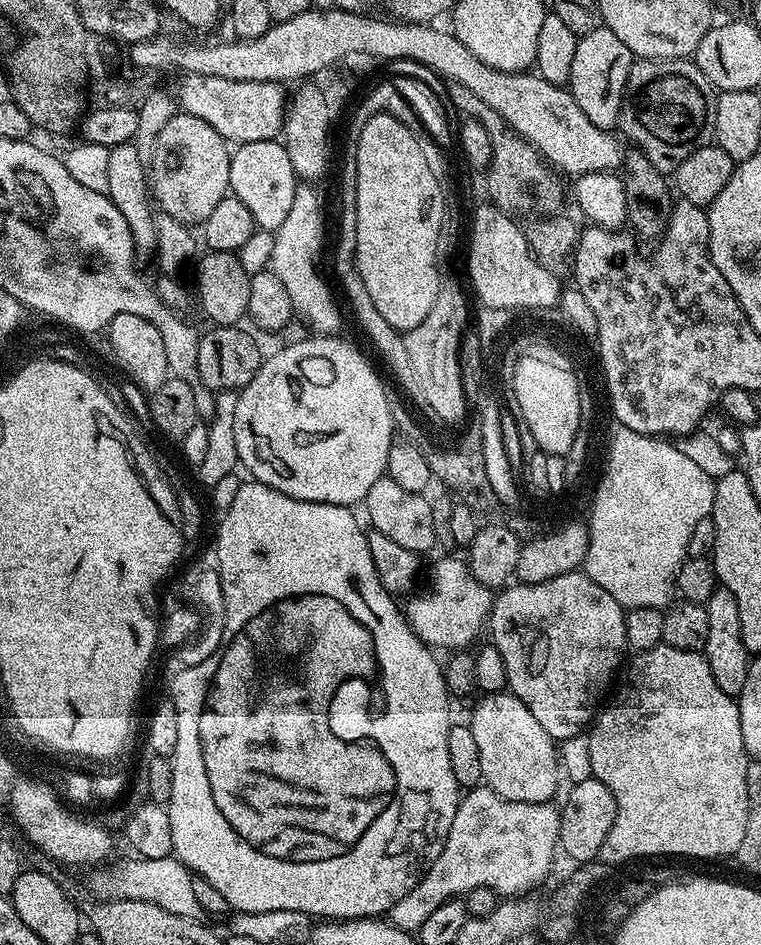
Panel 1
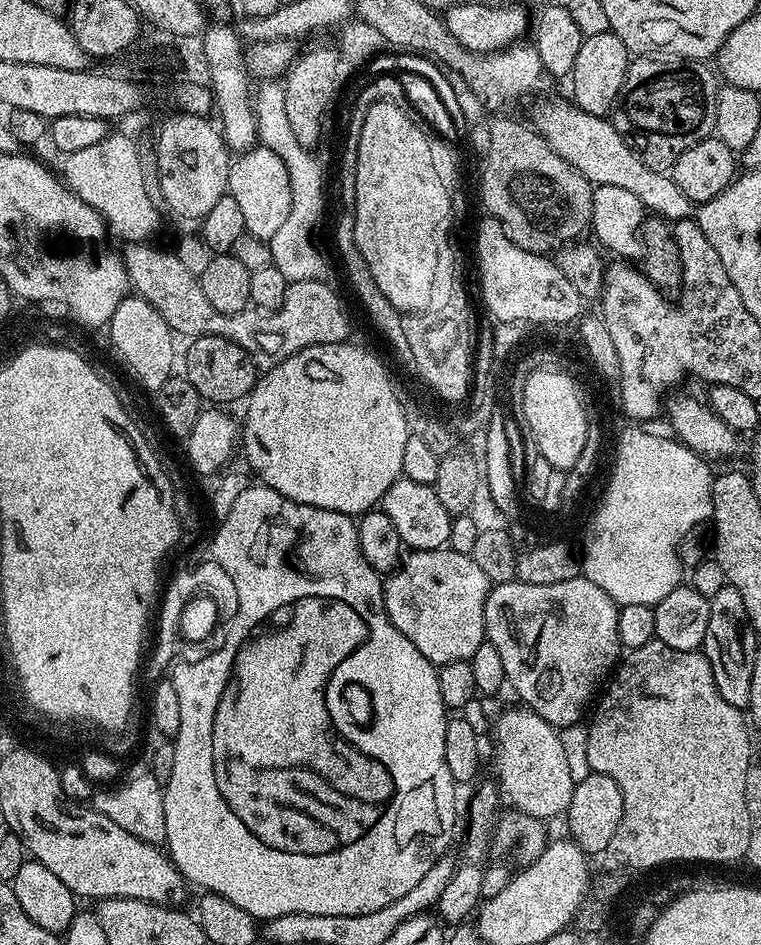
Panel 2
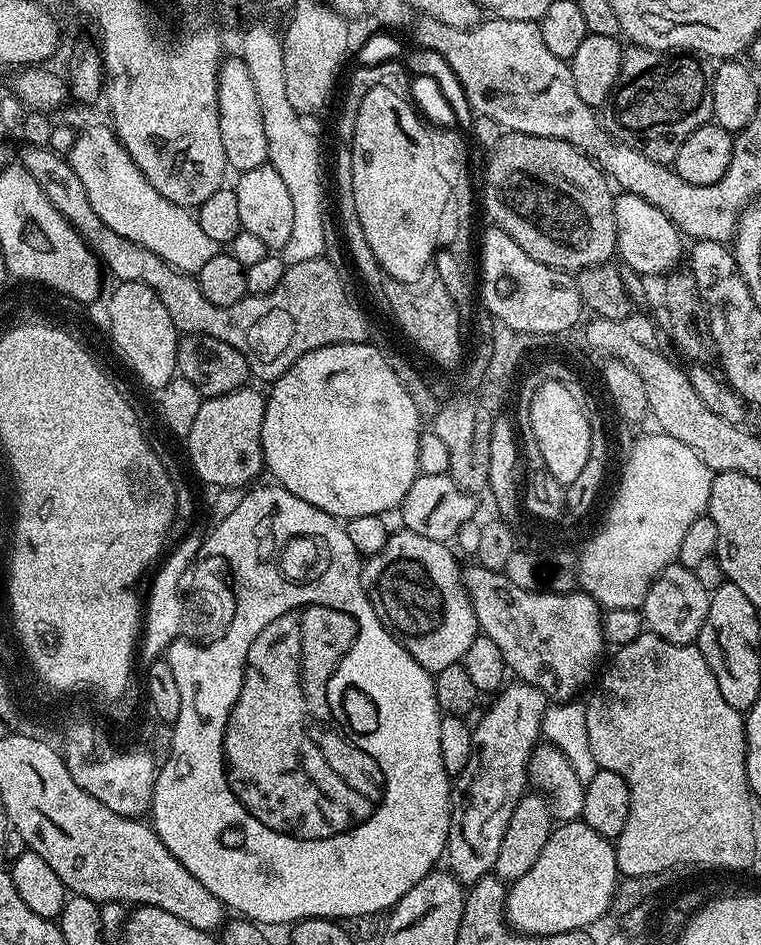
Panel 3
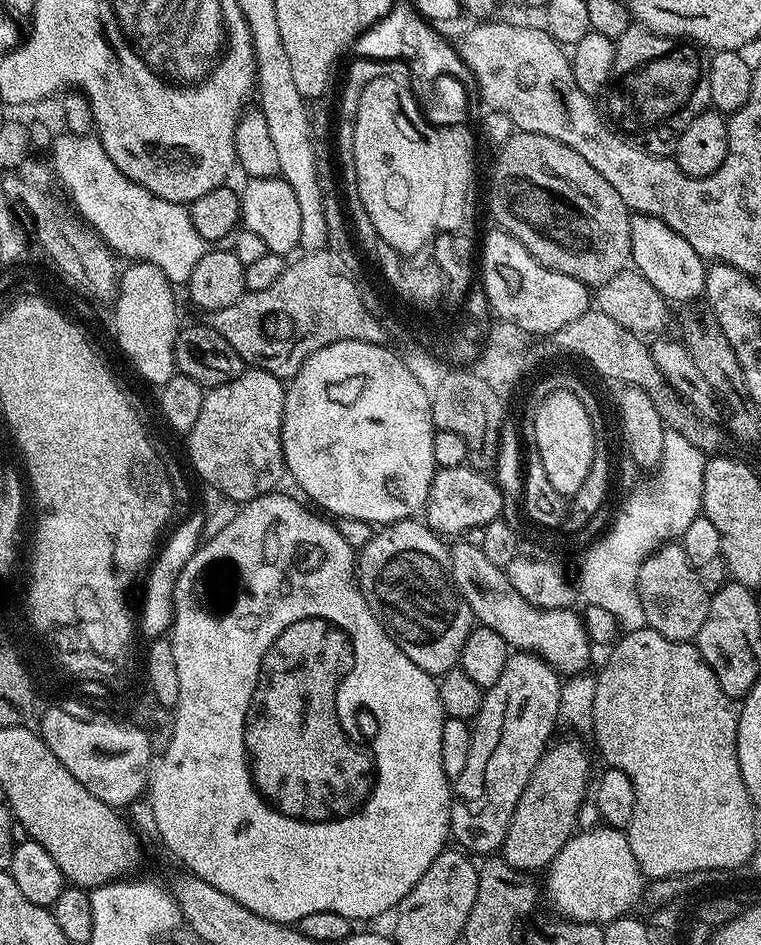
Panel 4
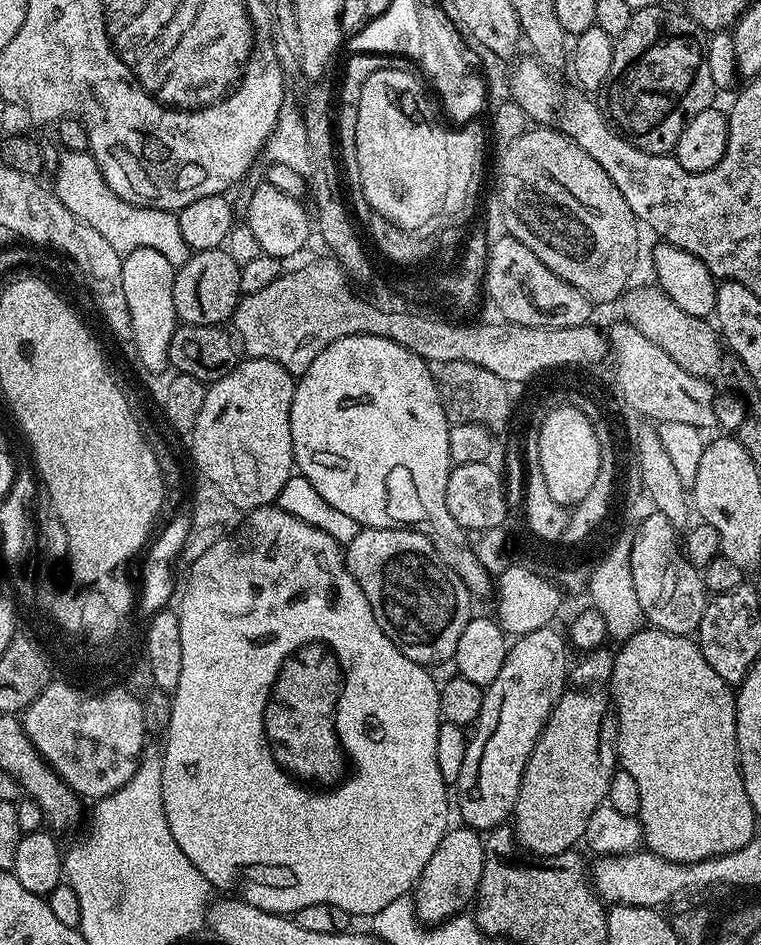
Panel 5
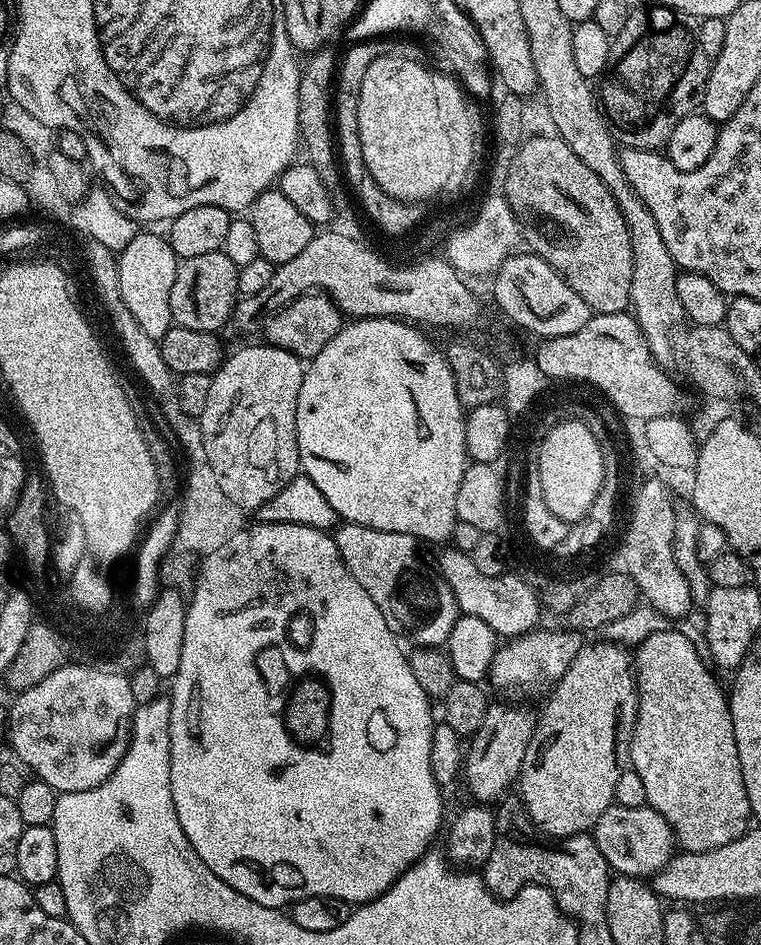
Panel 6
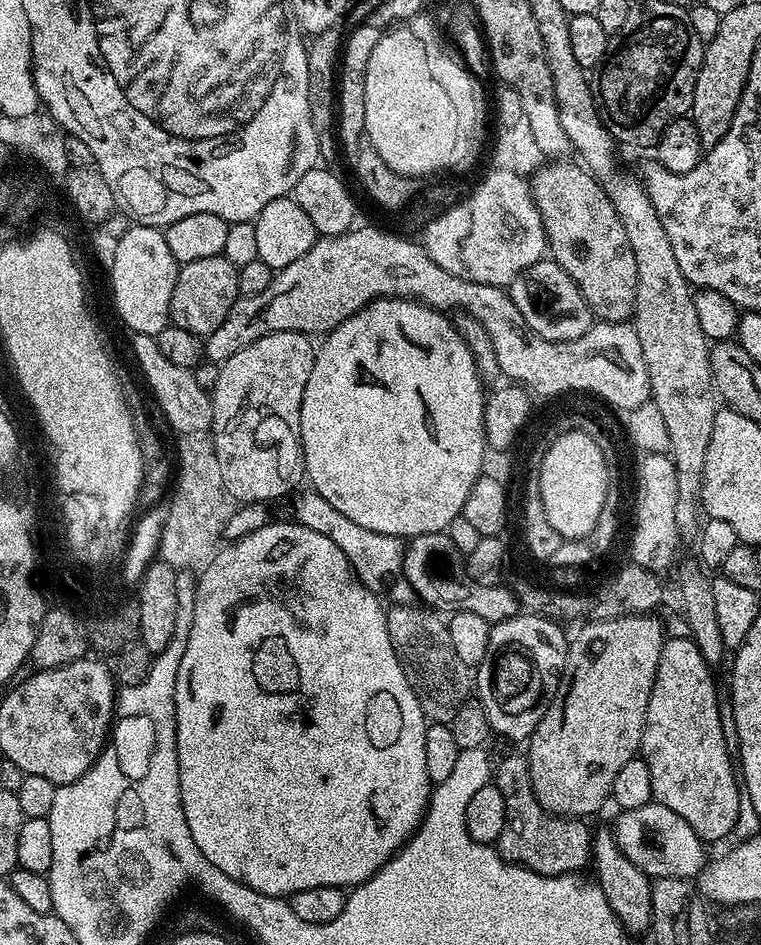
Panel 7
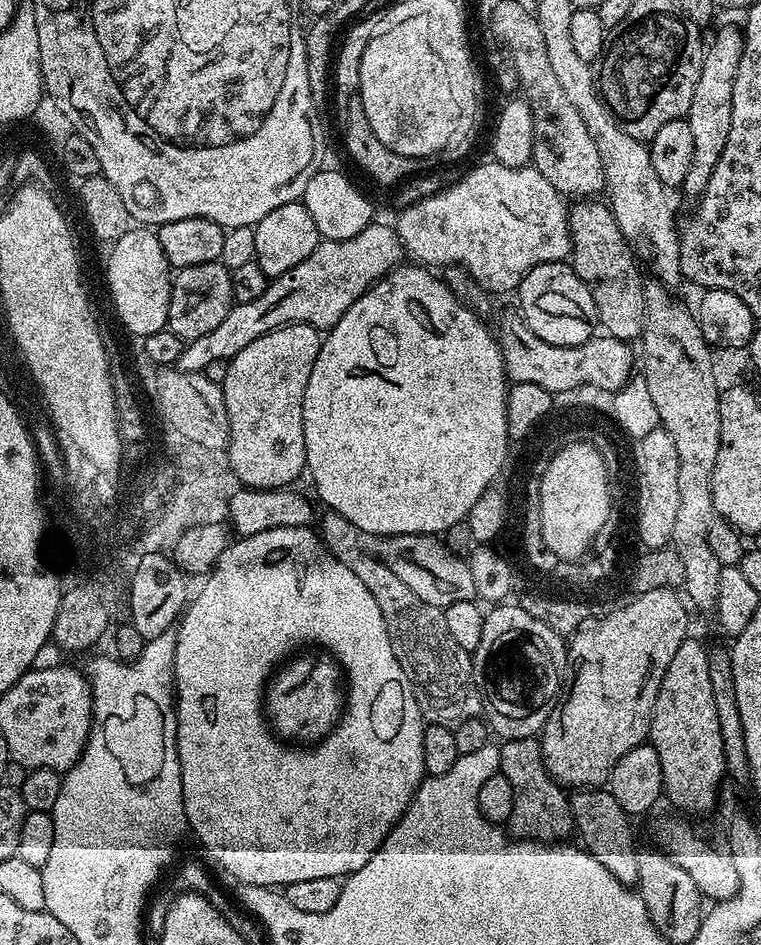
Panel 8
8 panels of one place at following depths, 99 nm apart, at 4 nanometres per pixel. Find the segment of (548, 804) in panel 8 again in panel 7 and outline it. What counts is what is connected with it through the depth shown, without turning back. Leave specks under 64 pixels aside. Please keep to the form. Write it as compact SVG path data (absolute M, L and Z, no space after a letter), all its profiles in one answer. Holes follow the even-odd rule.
M527 755L508 756L497 763L494 768L494 783L498 790L502 790L502 798L506 798L506 822L502 826L502 834L495 842L496 853L504 859L505 864L523 864L543 876L571 876L583 873L589 867L592 859L593 829L587 828L585 821L570 816L556 816L548 812L538 802L530 782Z

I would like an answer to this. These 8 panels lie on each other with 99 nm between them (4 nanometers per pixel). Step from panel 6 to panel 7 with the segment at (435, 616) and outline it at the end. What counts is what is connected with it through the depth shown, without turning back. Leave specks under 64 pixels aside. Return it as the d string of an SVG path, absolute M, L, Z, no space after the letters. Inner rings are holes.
M315 490L307 491L301 491L292 504L292 512L296 515L293 516L295 523L305 524L310 530L318 530L318 534L326 534L326 538L330 538L330 542L334 542L334 546L346 554L348 563L352 565L352 571L361 584L373 590L379 589L379 584L386 583L395 572L397 575L403 569L406 544L401 537L366 530L358 526L358 522L346 518L342 510L334 510L334 506L330 506L330 502L326 502L326 498L319 496Z

